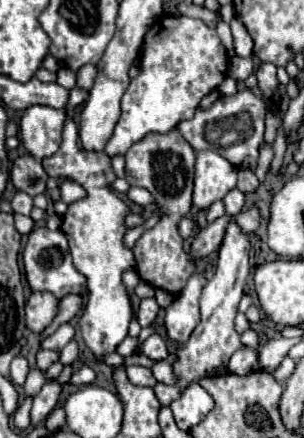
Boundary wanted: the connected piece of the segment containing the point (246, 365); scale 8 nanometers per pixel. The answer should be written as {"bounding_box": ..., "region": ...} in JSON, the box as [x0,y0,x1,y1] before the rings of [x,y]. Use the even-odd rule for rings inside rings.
{"bounding_box":[228,346,260,376],"region":[[[242,346],[228,362],[228,372],[232,374],[238,374],[238,376],[246,376],[254,370],[260,370],[260,364],[258,364],[258,356],[252,348],[246,348]]]}

